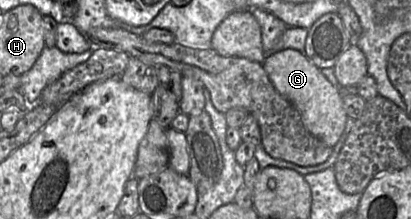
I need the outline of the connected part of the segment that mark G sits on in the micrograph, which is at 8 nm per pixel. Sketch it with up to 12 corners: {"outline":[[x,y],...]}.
{"outline":[[303,52],[267,55],[275,89],[334,147],[348,119],[339,88]]}

